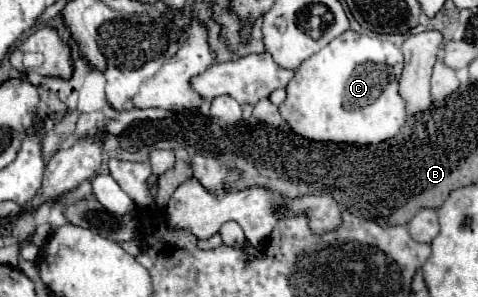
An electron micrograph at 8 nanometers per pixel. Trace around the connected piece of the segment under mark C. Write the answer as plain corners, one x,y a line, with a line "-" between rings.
345,31
309,61
301,63
287,85
287,99
279,105
289,127
313,141
373,145
393,139
407,113
399,95
403,53
385,39

